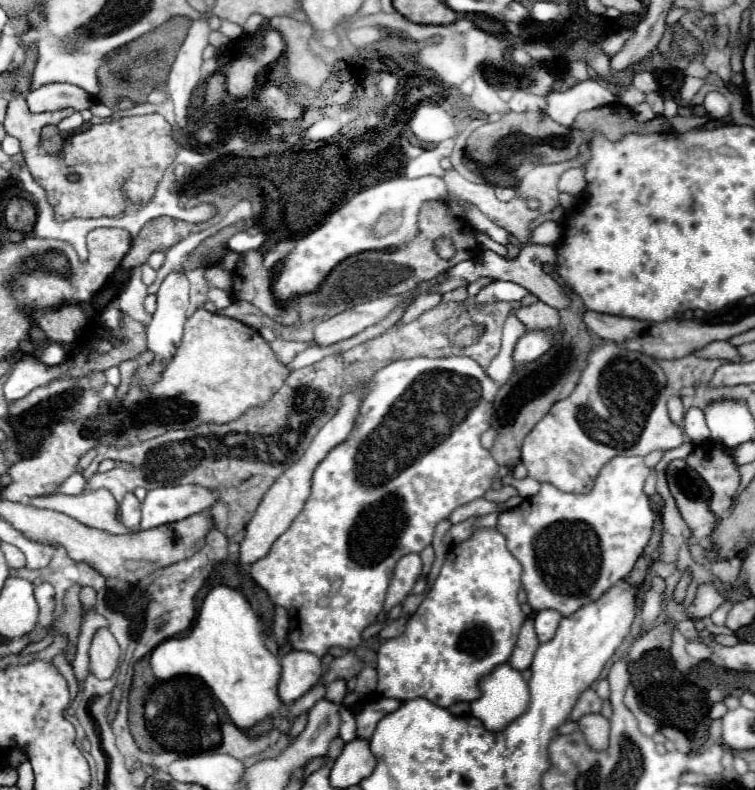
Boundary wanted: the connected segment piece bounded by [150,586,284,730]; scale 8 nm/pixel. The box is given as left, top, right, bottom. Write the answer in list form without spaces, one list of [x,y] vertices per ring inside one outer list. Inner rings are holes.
[[[216,586],[208,592],[194,622],[194,628],[186,638],[164,640],[152,650],[150,658],[152,658],[152,672],[160,680],[168,680],[180,674],[200,676],[212,688],[214,696],[222,702],[232,724],[236,724],[240,730],[248,730],[266,718],[274,718],[280,712],[280,708],[284,708],[284,702],[280,702],[280,696],[276,694],[280,682],[280,664],[276,656],[272,656],[264,646],[260,620],[250,608],[248,600],[238,590],[232,590],[228,586]]]

